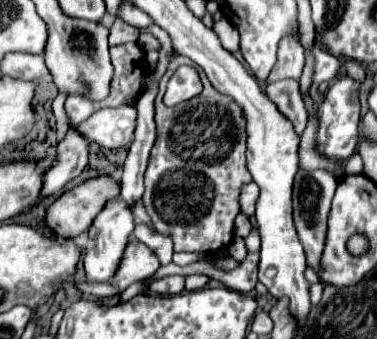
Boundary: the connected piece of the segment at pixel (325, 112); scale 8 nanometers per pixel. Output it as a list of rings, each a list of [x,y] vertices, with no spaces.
[[[346,73],[336,80],[336,85],[330,85],[328,93],[324,95],[322,105],[318,107],[318,113],[320,113],[318,151],[322,155],[338,157],[346,161],[356,151],[360,139],[359,123],[361,120],[360,102],[357,98],[359,89],[360,85]]]

